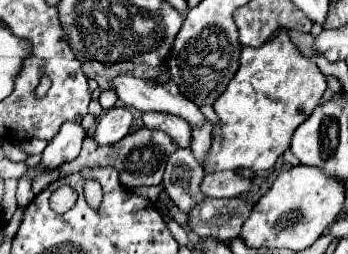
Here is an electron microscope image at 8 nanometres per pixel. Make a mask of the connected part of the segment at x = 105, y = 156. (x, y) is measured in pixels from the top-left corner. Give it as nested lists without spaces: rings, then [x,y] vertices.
[[[139,128],[135,132],[131,132],[129,136],[125,136],[121,142],[113,144],[113,146],[99,146],[93,142],[91,136],[85,138],[81,154],[69,162],[63,164],[61,168],[43,172],[39,178],[33,180],[33,192],[39,194],[41,190],[45,190],[53,180],[63,178],[71,172],[79,172],[85,166],[113,166],[119,170],[119,178],[121,184],[127,188],[137,188],[137,186],[157,186],[163,178],[163,170],[167,164],[167,158],[177,150],[177,144],[173,144],[173,140],[169,140],[169,136],[165,136],[165,132],[161,130],[151,130],[151,128]]]

